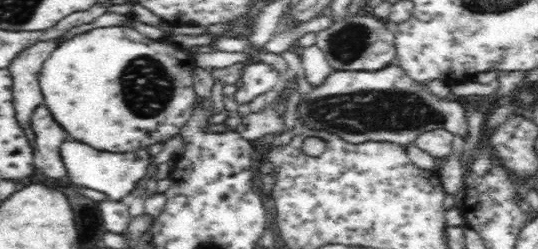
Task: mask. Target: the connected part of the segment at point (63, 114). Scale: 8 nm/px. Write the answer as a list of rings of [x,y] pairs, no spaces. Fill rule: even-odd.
[[[106,27],[97,28],[74,35],[61,42],[61,45],[49,55],[40,71],[40,86],[46,102],[46,106],[51,110],[53,117],[63,126],[69,135],[72,135],[79,142],[87,143],[91,147],[99,147],[101,151],[133,151],[137,147],[148,147],[153,143],[169,140],[179,133],[180,127],[187,121],[191,115],[192,104],[196,99],[196,92],[193,89],[193,78],[191,70],[196,65],[194,57],[176,45],[167,38],[153,41],[148,39],[134,28],[129,27]]]

